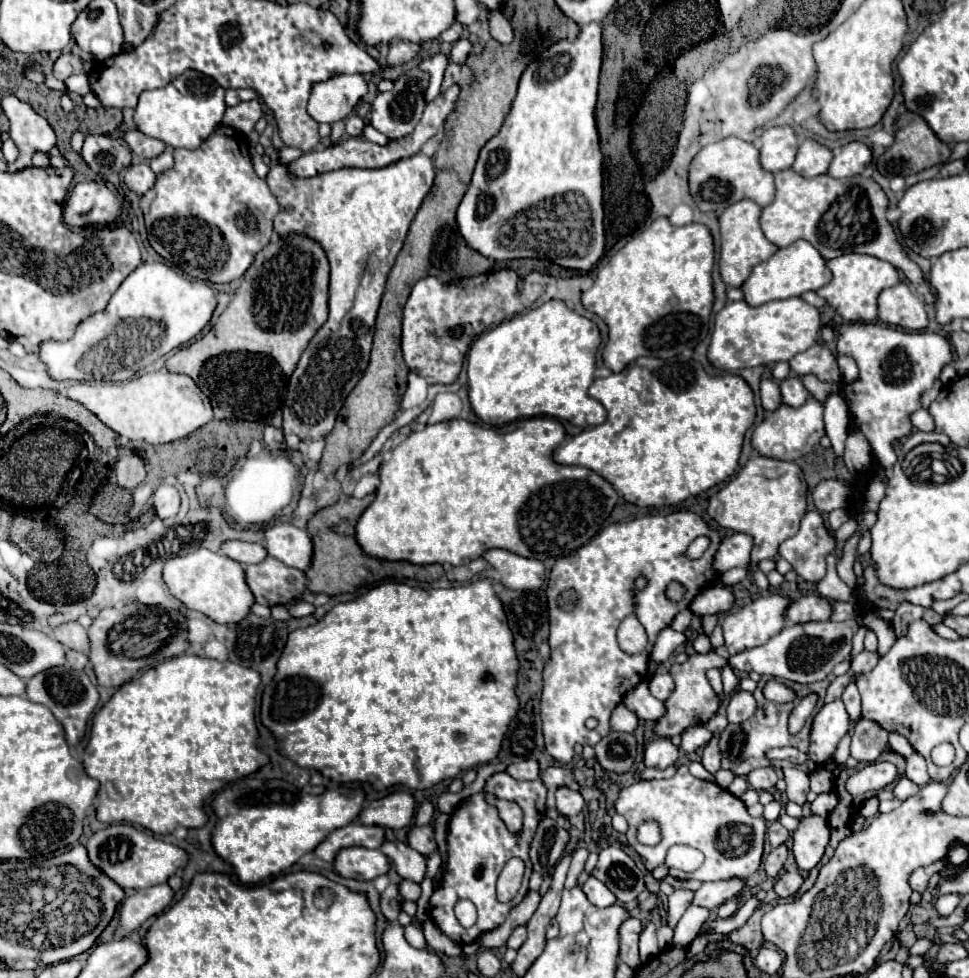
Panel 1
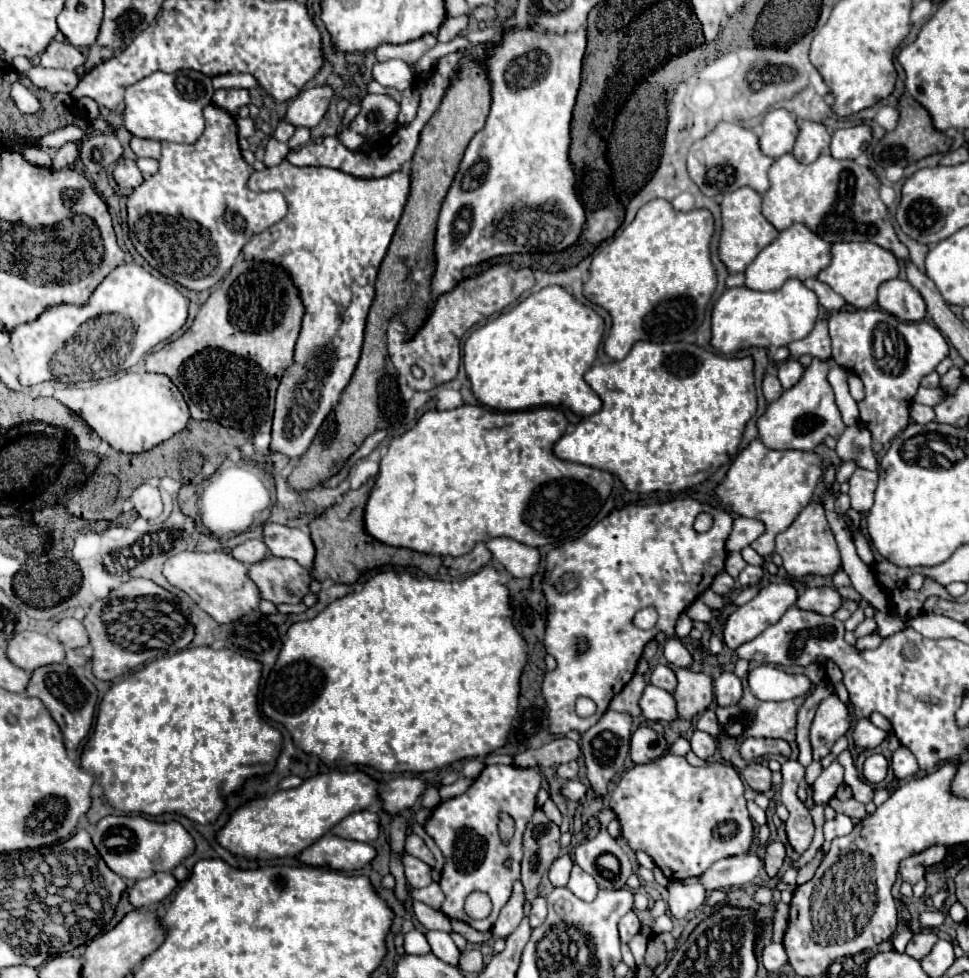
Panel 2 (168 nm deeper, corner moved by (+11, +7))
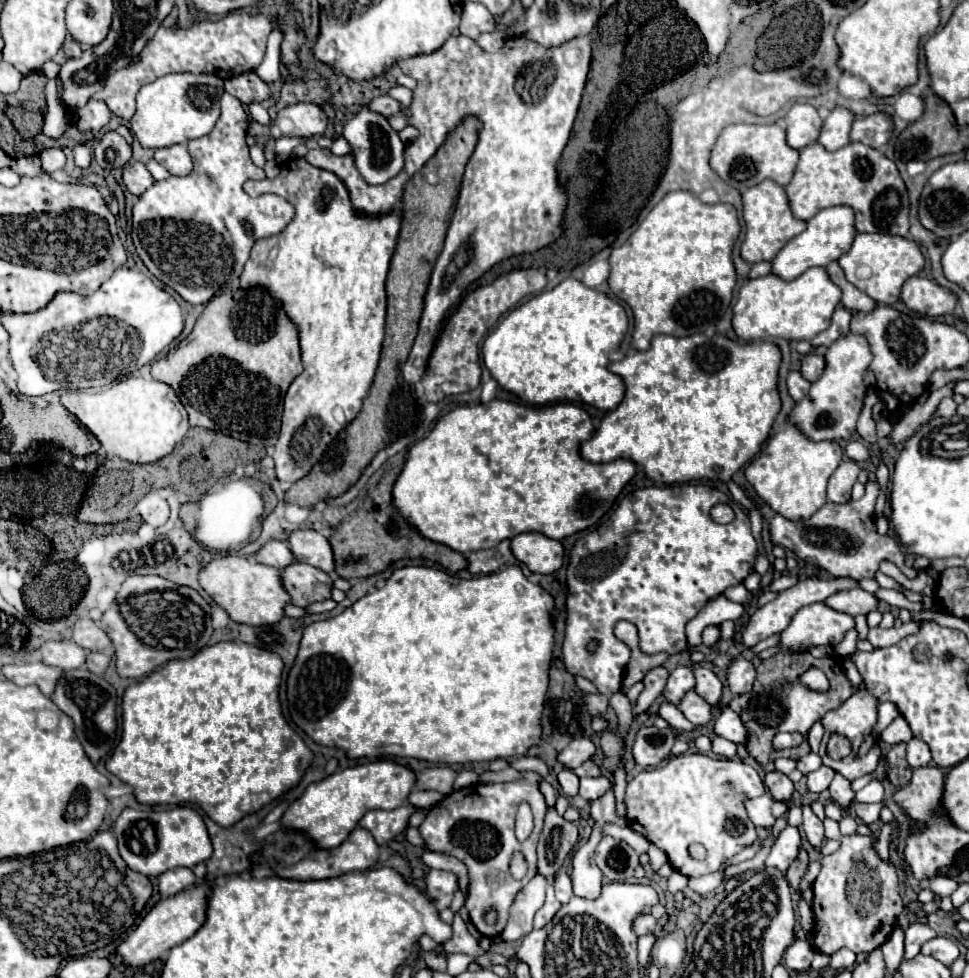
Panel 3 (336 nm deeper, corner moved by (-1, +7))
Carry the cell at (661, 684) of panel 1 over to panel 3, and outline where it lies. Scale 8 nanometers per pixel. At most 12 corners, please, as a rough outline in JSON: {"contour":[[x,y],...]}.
{"contour":[[688,666],[670,672],[664,688],[668,702],[676,704],[694,688],[694,674]]}

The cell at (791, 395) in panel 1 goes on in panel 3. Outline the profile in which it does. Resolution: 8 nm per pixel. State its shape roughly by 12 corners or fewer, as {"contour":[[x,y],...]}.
{"contour":[[806,354],[800,374],[810,382],[824,370],[824,356]]}

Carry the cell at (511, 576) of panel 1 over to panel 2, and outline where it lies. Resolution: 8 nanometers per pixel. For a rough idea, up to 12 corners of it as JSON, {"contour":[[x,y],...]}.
{"contour":[[512,538],[486,542],[514,578],[534,576],[538,548]]}

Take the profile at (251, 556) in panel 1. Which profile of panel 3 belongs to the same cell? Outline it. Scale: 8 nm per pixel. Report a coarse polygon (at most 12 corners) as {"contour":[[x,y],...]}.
{"contour":[[266,542],[254,560],[278,570],[294,562],[286,542]]}

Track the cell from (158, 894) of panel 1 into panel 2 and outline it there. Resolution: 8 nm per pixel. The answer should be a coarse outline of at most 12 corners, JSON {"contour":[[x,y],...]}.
{"contour":[[170,872],[136,880],[128,892],[134,908],[162,902],[178,882]]}

